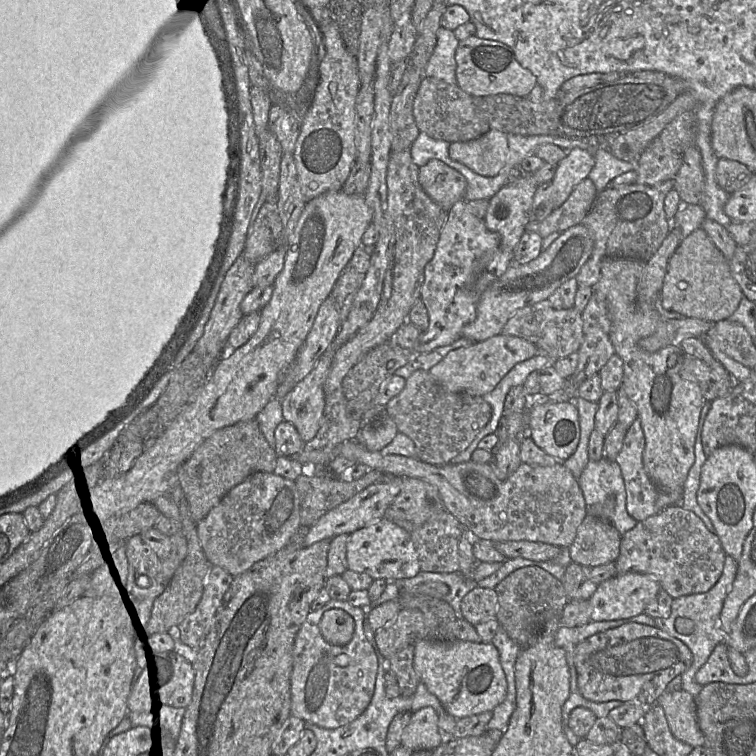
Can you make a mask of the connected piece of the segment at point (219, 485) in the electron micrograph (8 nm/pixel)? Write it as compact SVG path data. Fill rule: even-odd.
M256 419L238 422L217 430L178 469L178 486L184 493L184 498L194 521L203 520L232 488L245 481L252 474L258 472L274 473L277 458L275 448L266 440Z

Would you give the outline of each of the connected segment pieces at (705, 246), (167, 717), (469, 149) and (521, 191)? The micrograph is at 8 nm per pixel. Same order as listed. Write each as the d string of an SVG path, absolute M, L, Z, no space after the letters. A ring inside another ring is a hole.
M703 229L693 231L680 241L669 260L661 289L665 310L716 323L728 319L736 311L743 295L731 274L728 260Z
M165 707L139 715L130 715L128 711L127 717L130 718L132 727L137 727L137 730L149 729L154 733L162 745L163 753L167 755L171 753L178 739L185 710L181 707ZM137 716L144 718L137 720Z
M491 129L481 137L449 145L449 156L456 162L485 177L499 174L509 152L507 134Z
M533 174L505 184L490 200L484 218L486 227L497 233L503 245L514 249L530 222L530 210L538 185Z

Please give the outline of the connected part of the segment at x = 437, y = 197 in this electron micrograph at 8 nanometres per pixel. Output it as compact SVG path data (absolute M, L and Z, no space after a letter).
M438 159L419 167L419 182L426 194L446 211L464 199L467 187L460 172Z

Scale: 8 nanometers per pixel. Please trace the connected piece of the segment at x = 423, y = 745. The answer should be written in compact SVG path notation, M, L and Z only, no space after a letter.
M432 707L411 714L405 727L401 745L415 751L433 751L442 743L438 730L438 714Z

